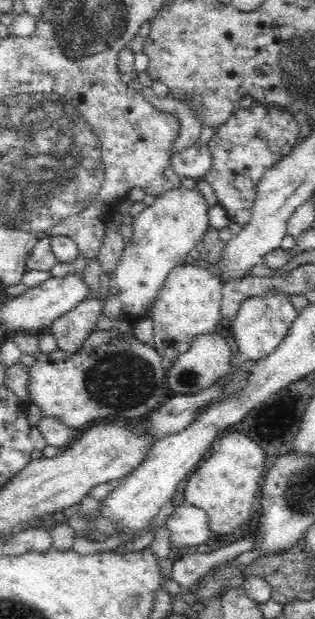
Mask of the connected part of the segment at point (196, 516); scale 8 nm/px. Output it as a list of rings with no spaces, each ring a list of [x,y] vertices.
[[[188,503],[175,506],[162,527],[169,533],[170,549],[202,545],[211,532],[206,512]]]

